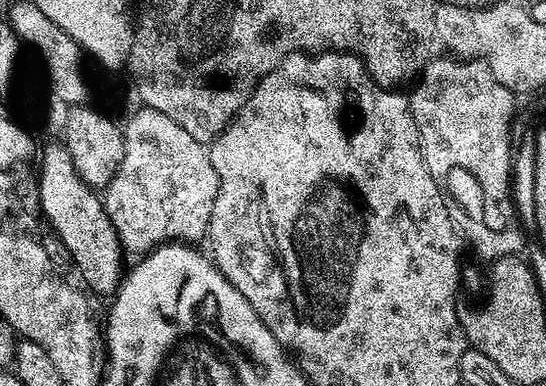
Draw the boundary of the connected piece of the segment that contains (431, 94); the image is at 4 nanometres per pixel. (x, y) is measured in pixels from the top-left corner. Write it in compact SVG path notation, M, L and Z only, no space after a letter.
M456 56L436 58L424 67L412 88L410 103L413 120L416 121L420 133L421 152L426 168L432 172L433 177L440 180L444 178L447 170L466 168L481 185L484 194L490 194L494 190L507 191L513 175L511 126L514 122L512 116L514 95L494 77L489 63L484 60L461 60Z

